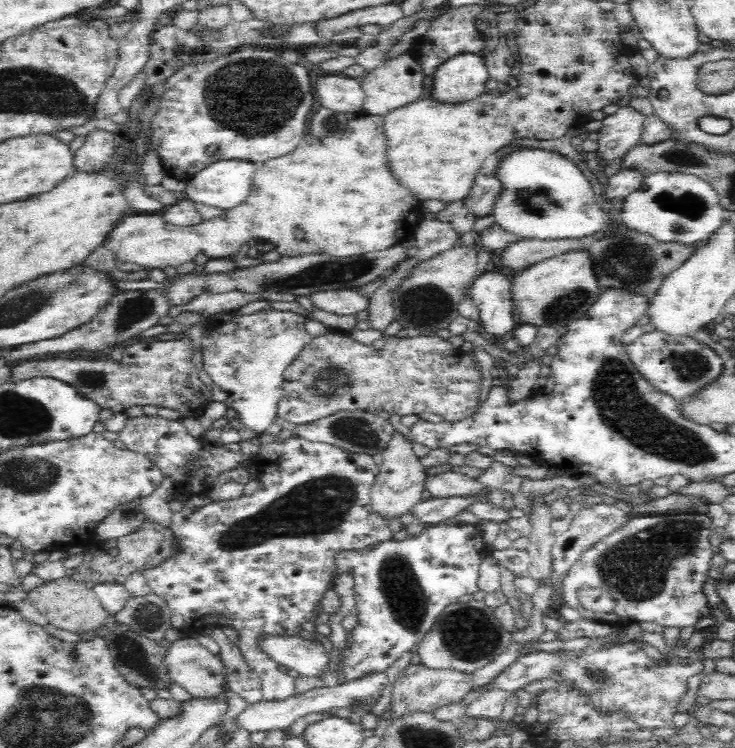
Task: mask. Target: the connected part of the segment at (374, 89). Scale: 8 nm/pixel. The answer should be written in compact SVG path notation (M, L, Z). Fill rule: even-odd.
M410 50L396 56L396 58L387 59L384 62L368 71L361 80L362 90L366 93L366 102L363 109L368 115L384 116L411 102L416 102L420 97L424 96L424 67L420 63L420 59L412 54Z

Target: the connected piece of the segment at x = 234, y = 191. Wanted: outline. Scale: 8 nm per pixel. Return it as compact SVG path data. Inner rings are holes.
M241 160L216 161L204 167L187 180L185 199L192 204L204 204L228 211L242 202L250 195L256 164Z

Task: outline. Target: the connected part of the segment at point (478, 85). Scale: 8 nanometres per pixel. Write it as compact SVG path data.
M457 54L436 69L431 94L442 102L469 101L486 91L490 77L482 54Z

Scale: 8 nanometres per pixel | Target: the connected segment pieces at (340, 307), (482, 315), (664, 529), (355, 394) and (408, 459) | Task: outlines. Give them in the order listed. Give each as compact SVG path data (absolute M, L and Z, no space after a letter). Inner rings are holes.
M357 289L314 292L308 295L318 309L339 315L358 314L370 306L371 296L360 294Z
M486 271L472 279L468 287L468 294L472 297L479 310L479 323L483 326L486 336L492 338L502 338L508 332L514 332L518 325L514 322L514 299L512 299L512 282L508 281L506 276L496 271Z
M703 509L700 511L668 512L664 515L636 516L625 522L618 530L613 530L584 550L582 556L571 566L567 574L560 580L564 604L575 609L582 618L604 621L622 629L631 622L655 622L666 628L688 628L700 625L711 614L707 599L703 596L704 582L710 578L708 570L712 564L712 544L710 536L715 531L712 518ZM580 588L601 588L610 592L615 600L613 612L596 612L584 607L578 599Z
M328 328L324 334L316 336L302 348L296 358L283 372L283 397L278 402L278 421L285 420L301 425L326 418L338 411L361 411L362 413L439 414L444 421L456 422L472 416L478 408L480 395L480 371L474 365L474 359L468 348L454 348L446 340L433 336L416 336L414 338L388 337L384 348L378 350L374 346L366 346L348 332L340 328Z
M396 432L394 438L382 452L383 462L379 466L379 473L372 486L370 498L373 510L385 519L398 518L408 513L410 508L422 498L422 491L425 490L427 474L425 467L414 454L412 443Z

